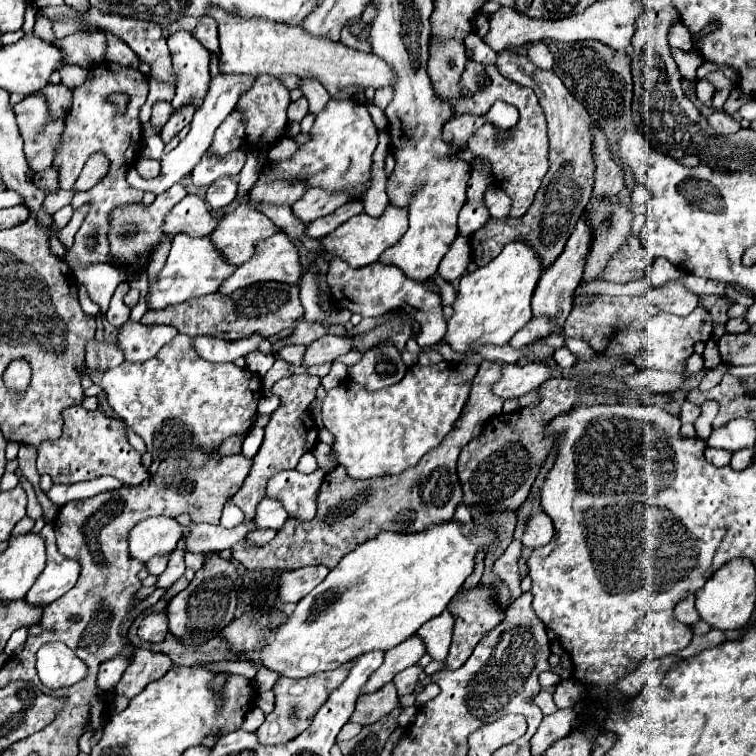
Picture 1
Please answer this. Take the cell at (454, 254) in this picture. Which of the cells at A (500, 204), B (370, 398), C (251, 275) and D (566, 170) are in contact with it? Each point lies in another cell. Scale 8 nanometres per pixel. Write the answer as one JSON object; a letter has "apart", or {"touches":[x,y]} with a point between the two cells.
{"A":"apart","B":"apart","C":"apart","D":{"touches":[470,248]}}

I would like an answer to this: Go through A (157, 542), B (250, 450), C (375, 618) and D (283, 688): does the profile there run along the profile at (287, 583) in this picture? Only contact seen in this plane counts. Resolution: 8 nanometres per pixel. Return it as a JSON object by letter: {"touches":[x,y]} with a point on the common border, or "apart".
{"A":"apart","B":"apart","C":{"touches":[312,589]},"D":"apart"}

